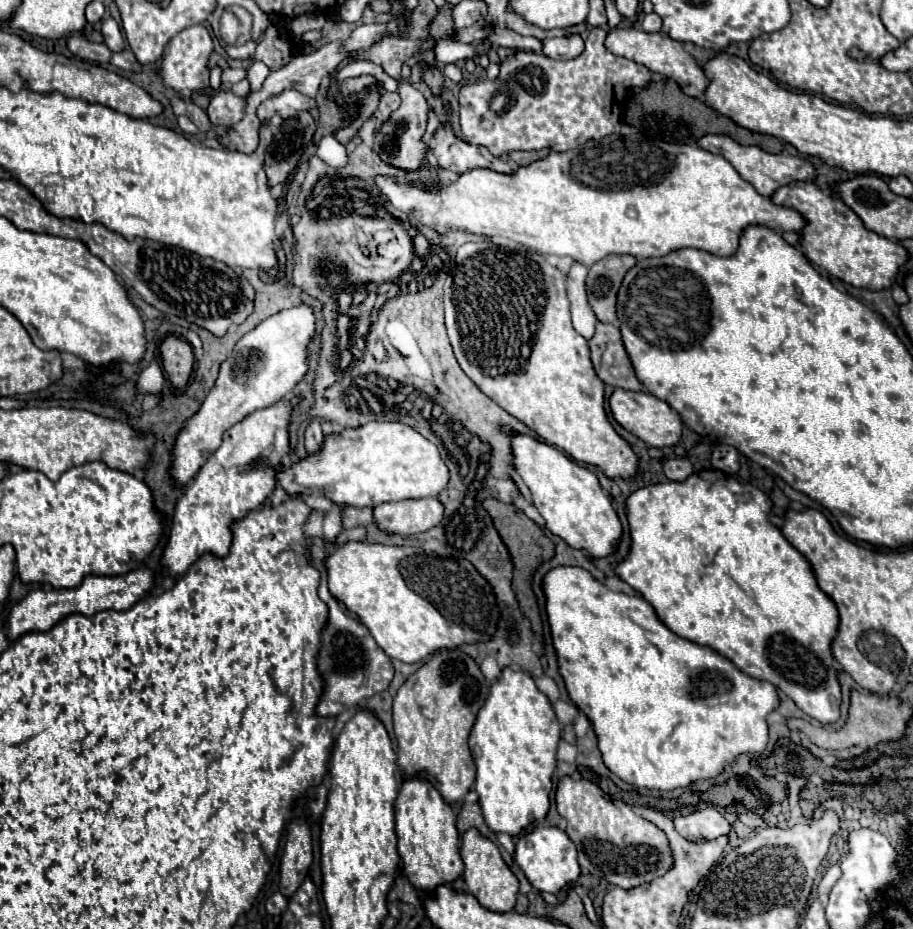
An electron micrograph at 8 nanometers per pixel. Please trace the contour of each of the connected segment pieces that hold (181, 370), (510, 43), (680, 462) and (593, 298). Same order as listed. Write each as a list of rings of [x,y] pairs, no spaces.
[[[168,337],[162,347],[162,359],[164,359],[164,371],[166,377],[170,379],[172,387],[176,389],[184,389],[192,367],[194,367],[194,355],[192,355],[192,347],[186,341],[180,341],[178,337]]]
[[[493,29],[487,40],[493,45],[511,50],[526,50],[540,53],[542,51],[542,40],[535,37],[523,36],[513,30]]]
[[[682,457],[682,459],[664,461],[664,473],[670,481],[684,481],[686,477],[690,477],[694,473],[694,467],[690,469],[690,461]]]
[[[608,255],[588,271],[588,301],[602,323],[616,323],[616,291],[624,275],[636,265],[632,255]]]

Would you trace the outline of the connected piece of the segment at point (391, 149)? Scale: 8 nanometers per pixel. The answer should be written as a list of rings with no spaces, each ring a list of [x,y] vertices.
[[[400,83],[400,99],[402,99],[400,107],[388,117],[388,121],[382,123],[382,127],[374,135],[374,151],[380,155],[380,159],[386,165],[392,165],[392,167],[408,171],[408,173],[418,171],[426,165],[438,171],[438,165],[432,165],[432,159],[430,159],[432,149],[422,141],[422,137],[426,133],[428,113],[430,113],[424,95],[418,89],[414,89],[412,85]]]

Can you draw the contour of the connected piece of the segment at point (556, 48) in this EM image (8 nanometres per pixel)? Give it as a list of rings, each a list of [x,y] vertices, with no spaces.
[[[580,35],[544,39],[544,55],[550,59],[574,59],[584,51],[584,39]]]

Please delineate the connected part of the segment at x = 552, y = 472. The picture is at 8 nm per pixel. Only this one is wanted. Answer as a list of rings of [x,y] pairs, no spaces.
[[[514,435],[512,455],[516,473],[530,487],[532,501],[554,535],[562,537],[574,549],[584,549],[594,559],[608,557],[616,551],[622,537],[622,525],[592,471],[566,457],[560,449],[528,435]]]

